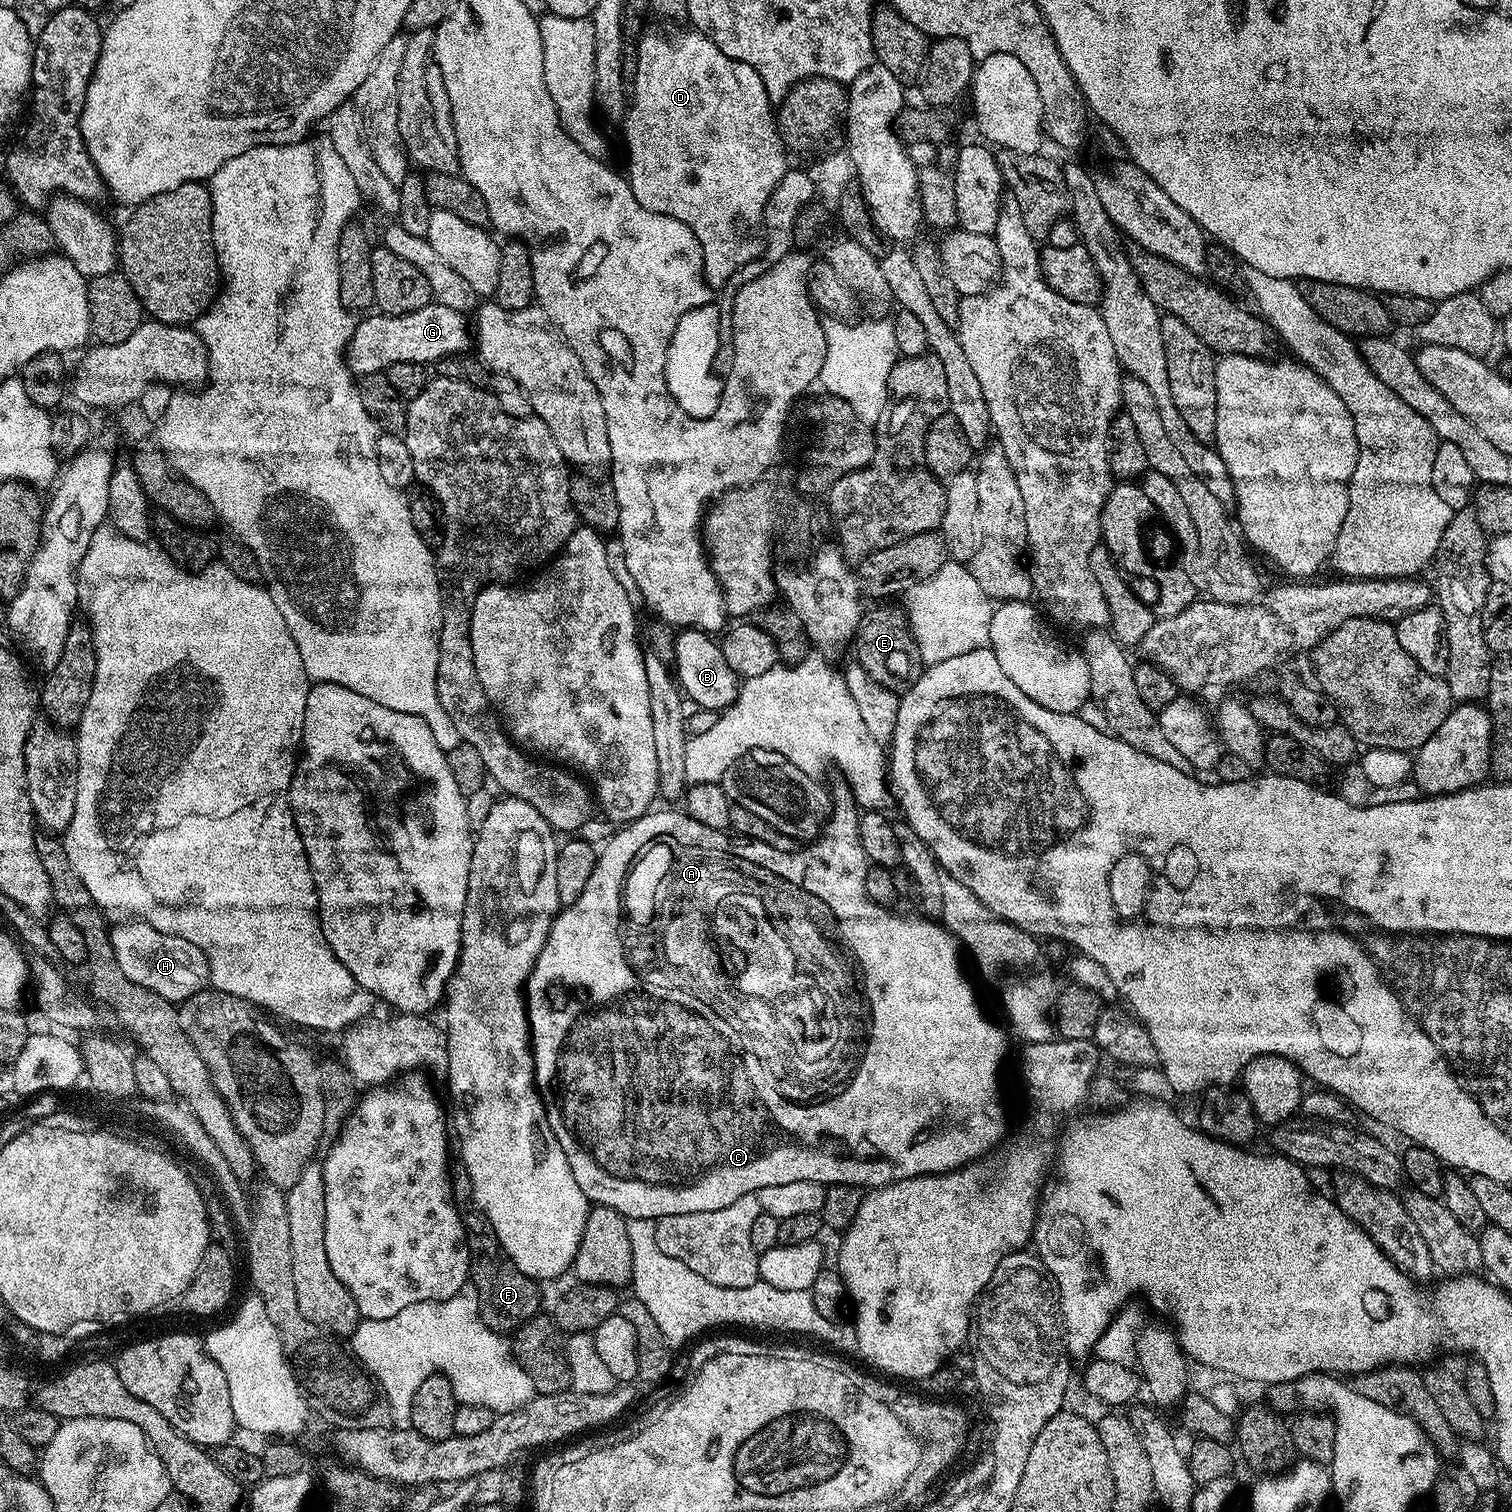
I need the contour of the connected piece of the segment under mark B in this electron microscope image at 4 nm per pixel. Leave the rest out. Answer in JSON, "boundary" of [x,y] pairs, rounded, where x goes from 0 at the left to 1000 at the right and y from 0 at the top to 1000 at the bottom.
{"boundary":[[[455,414],[448,418],[450,419],[447,421],[447,427],[444,431],[447,433],[446,446],[450,457],[454,462],[460,464],[461,469],[476,472],[479,469],[483,468],[488,462],[491,450],[485,446],[485,443],[483,443],[476,425],[472,425],[469,419],[464,418],[462,415]]]}

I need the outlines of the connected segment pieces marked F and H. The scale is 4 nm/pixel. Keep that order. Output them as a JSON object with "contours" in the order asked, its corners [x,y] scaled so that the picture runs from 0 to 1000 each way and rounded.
{"contours":[[[[310,806],[308,810],[310,818],[310,841],[312,851],[316,856],[316,866],[319,874],[324,879],[331,882],[341,882],[342,878],[355,870],[357,865],[357,852],[355,847],[352,847],[335,829],[335,827],[329,821],[329,819],[325,813],[321,813],[319,806]]],[[[95,610],[79,610],[82,611],[77,614],[76,612],[73,618],[78,639],[81,639],[81,644],[83,644],[86,649],[91,649],[91,652],[97,652],[97,655],[102,655],[102,657],[107,657],[107,660],[114,663],[123,662],[138,653],[138,634],[128,623],[123,623],[123,620],[118,620]]]]}

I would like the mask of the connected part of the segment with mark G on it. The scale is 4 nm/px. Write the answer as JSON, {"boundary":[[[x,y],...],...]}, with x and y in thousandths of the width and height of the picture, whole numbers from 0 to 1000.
{"boundary":[[[286,200],[279,202],[279,205],[265,209],[246,208],[241,208],[236,214],[229,231],[230,243],[235,250],[254,246],[261,239],[276,239],[286,242],[296,235],[309,233],[313,228],[310,210],[303,205],[298,205],[298,202]]]}

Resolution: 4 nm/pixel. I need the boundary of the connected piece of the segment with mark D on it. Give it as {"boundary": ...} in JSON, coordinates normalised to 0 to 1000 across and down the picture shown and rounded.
{"boundary":[[[429,21],[423,24],[420,30],[421,31],[421,54],[419,56],[417,54],[417,68],[415,69],[414,76],[411,80],[413,95],[415,97],[414,118],[418,124],[419,131],[422,131],[422,134],[425,138],[435,142],[440,142],[443,144],[448,144],[448,147],[454,147],[454,149],[456,149],[456,152],[459,152],[459,157],[462,157],[462,160],[464,163],[466,186],[468,187],[469,190],[476,192],[476,190],[478,191],[481,188],[483,183],[490,179],[489,177],[493,177],[497,172],[502,171],[503,166],[504,167],[506,166],[507,159],[504,155],[505,138],[512,128],[512,123],[515,123],[515,120],[517,120],[519,114],[522,113],[522,108],[519,104],[520,99],[516,87],[513,85],[512,67],[507,62],[507,57],[504,57],[504,52],[501,52],[501,46],[499,46],[499,44],[496,44],[493,41],[488,41],[485,38],[478,36],[478,33],[475,33],[475,30],[472,30],[472,28],[470,28],[470,25],[467,25],[463,21],[454,21],[450,24],[436,24],[435,22]]]}

